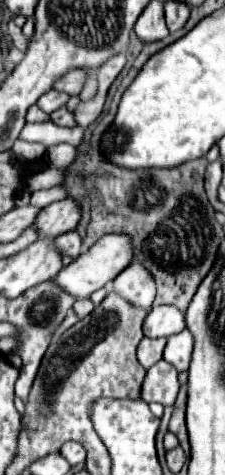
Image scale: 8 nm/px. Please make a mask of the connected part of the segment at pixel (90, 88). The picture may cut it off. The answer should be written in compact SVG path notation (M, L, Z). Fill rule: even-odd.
M85 70L87 74L89 74L89 82L85 84L85 88L83 88L83 92L79 94L79 98L81 100L91 100L93 96L95 96L95 92L97 92L97 82L95 82L95 70Z

